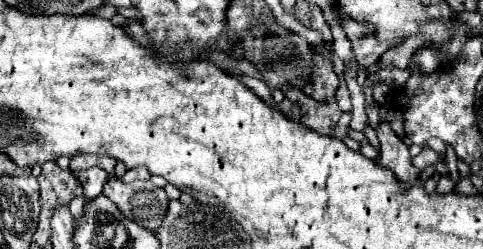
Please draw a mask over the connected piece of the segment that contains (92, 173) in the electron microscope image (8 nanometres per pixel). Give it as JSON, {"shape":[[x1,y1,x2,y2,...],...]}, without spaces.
{"shape":[[92,167,92,169,88,169,88,171,78,171,78,173,74,173,74,175,76,175,78,181,84,185,84,193,86,193,88,197,98,197,98,195,102,193,104,185,106,185,108,179,110,179,110,175,108,175,104,169,100,169,100,167]]}

